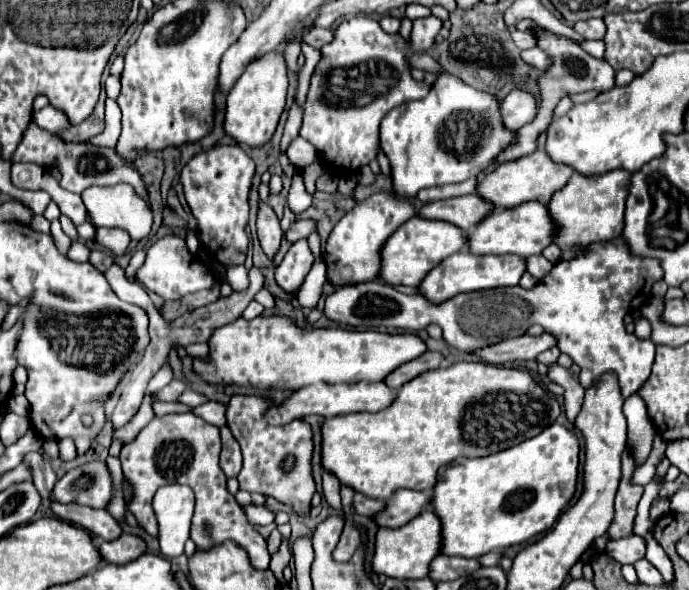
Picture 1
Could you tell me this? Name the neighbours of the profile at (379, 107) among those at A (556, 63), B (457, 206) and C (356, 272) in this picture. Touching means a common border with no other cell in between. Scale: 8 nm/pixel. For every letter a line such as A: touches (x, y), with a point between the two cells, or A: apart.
A: apart
B: apart
C: apart

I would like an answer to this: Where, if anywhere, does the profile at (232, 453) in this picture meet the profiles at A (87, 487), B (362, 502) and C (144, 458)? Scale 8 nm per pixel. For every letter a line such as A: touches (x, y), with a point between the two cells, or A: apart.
A: apart
B: apart
C: touches (219, 454)

